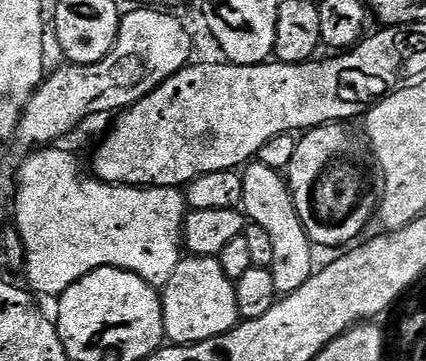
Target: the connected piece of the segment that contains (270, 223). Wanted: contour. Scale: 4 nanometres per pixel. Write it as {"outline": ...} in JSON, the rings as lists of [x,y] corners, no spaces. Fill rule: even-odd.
{"outline":[[[253,161],[244,168],[241,175],[243,181],[243,197],[240,210],[249,223],[259,225],[271,237],[273,249],[273,266],[275,289],[278,296],[284,297],[295,293],[295,289],[303,289],[313,276],[313,251],[315,244],[307,237],[307,229],[303,229],[303,221],[299,221],[299,213],[295,209],[293,194],[289,191],[286,176],[275,169],[267,169],[260,161]]]}

